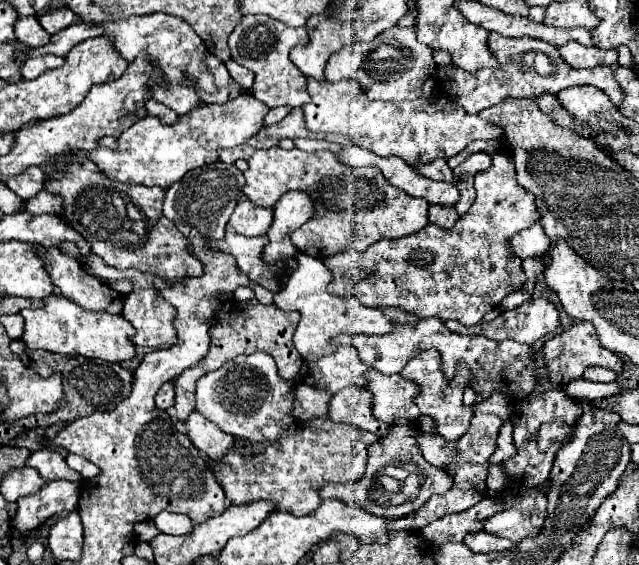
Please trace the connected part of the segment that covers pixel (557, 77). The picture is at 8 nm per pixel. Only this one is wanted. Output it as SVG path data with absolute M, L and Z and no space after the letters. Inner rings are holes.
M495 32L489 34L489 50L495 56L495 60L499 62L499 68L491 68L491 70L477 70L475 78L449 64L439 68L439 82L445 84L445 88L449 88L451 84L451 92L443 92L447 94L447 98L455 100L467 114L479 114L483 108L489 108L493 104L497 104L499 100L503 100L503 96L515 96L515 98L539 98L543 94L551 94L557 96L563 88L569 86L583 86L583 84L593 84L597 88L601 88L605 94L609 94L609 98L613 100L615 106L621 104L621 90L617 88L617 82L613 78L613 70L611 68L595 68L595 70L573 70L567 68L565 60L559 56L557 48L543 42L543 40L535 40L535 38L503 38Z

